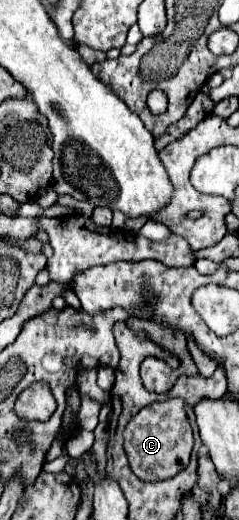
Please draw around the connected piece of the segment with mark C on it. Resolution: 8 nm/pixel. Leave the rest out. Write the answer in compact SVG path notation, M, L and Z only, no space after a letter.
M169 397L143 407L125 427L125 451L133 473L143 481L161 481L187 467L193 449L193 429L185 411L185 401Z

